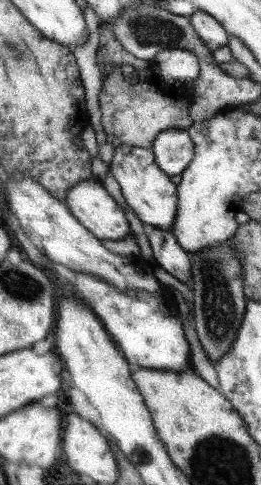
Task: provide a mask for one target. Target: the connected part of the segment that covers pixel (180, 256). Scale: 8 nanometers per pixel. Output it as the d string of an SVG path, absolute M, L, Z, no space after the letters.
M143 224L143 229L152 248L156 265L164 268L182 284L191 286L193 273L190 257L192 254L181 247L177 237L169 229L161 229L151 224Z

